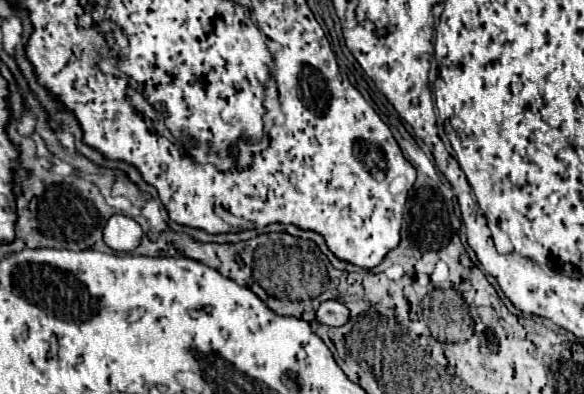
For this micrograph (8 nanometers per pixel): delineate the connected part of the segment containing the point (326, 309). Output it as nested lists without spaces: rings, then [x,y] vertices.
[[[324,301],[318,308],[318,322],[328,326],[342,326],[349,319],[350,311],[340,301]]]

